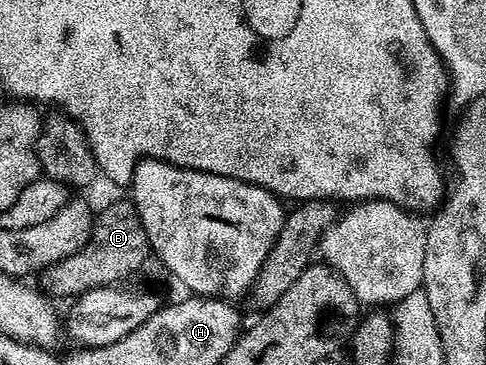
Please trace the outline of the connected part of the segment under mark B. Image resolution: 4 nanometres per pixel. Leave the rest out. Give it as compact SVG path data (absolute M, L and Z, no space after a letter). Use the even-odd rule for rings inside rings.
M133 200L114 201L106 205L97 214L94 230L88 243L76 255L68 255L55 265L42 270L41 288L51 298L74 297L77 293L88 295L93 289L105 289L117 286L125 277L130 277L146 260L151 260L150 240L144 231L144 223L140 223L140 215L136 211Z

